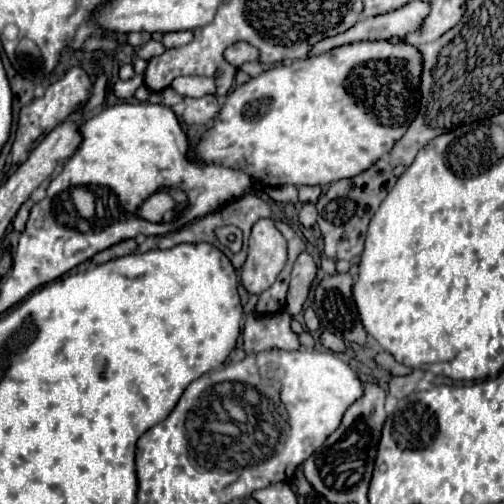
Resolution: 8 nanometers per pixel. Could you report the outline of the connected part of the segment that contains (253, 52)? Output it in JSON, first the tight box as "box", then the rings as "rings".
{"box":[225,42,259,68],"rings":[[[235,42],[225,50],[225,58],[233,66],[239,68],[245,62],[257,62],[259,60],[259,50],[255,46],[251,46],[249,42]]]}

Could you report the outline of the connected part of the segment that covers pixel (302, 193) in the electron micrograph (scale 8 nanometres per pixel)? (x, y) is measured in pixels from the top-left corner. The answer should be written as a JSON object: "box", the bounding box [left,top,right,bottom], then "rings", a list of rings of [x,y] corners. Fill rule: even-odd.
{"box":[299,186,321,204],"rings":[[[299,186],[299,202],[307,204],[307,202],[317,202],[321,188],[319,186]]]}

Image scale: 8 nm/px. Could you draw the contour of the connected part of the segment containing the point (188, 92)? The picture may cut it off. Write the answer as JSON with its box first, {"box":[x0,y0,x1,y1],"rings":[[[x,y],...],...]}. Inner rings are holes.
{"box":[171,76,215,98],"rings":[[[189,76],[189,78],[177,78],[173,80],[171,88],[179,92],[181,96],[189,98],[201,98],[207,94],[215,94],[215,80],[205,76]]]}

